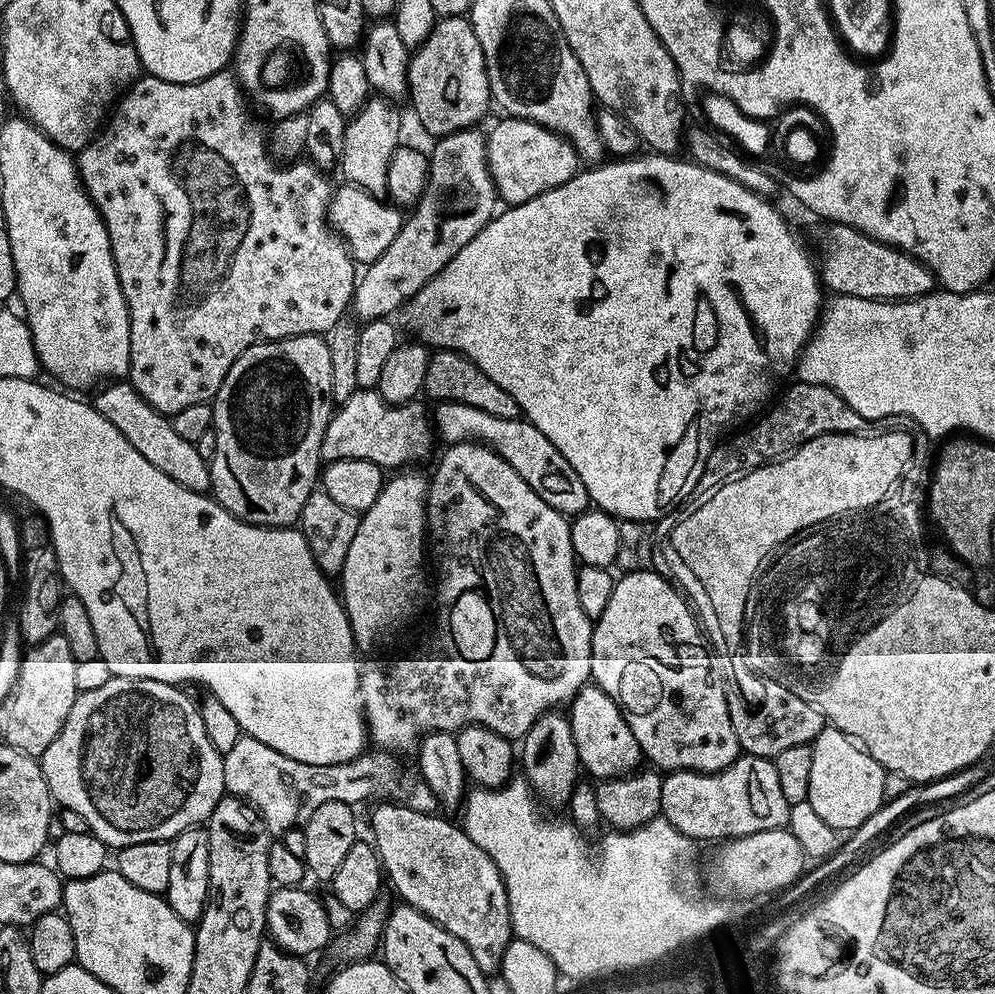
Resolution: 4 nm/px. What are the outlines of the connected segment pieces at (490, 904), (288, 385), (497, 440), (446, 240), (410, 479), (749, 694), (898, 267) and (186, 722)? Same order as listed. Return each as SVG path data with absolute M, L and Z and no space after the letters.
M386 800L380 803L370 816L373 845L380 855L381 867L391 880L399 899L429 916L438 926L442 926L454 938L458 938L470 950L474 962L486 974L500 971L503 952L514 939L510 910L506 898L506 886L501 872L494 865L494 860L480 846L465 834L456 823L440 818L438 814L422 813L413 808Z
M323 335L288 336L285 340L265 340L259 344L251 344L247 350L230 366L222 386L216 392L212 405L212 431L216 433L216 449L210 461L212 469L211 495L230 514L234 514L247 524L263 524L265 528L282 528L292 526L299 521L302 506L306 506L306 498L317 491L318 477L322 472L320 447L328 421L332 419L334 401L332 399L332 383L330 382L330 350L328 341Z
M441 400L435 406L436 409L431 409L430 420L439 439L441 436L444 442L483 442L490 446L492 451L500 455L532 487L534 494L538 494L542 502L561 512L565 518L575 518L581 512L589 511L588 491L582 478L578 478L578 470L574 470L574 466L566 462L562 450L558 450L558 446L554 446L554 442L550 442L550 438L546 438L546 434L542 434L542 430L538 430L538 426L534 426L527 418L502 418L458 400Z
M476 126L463 128L460 132L452 132L435 141L436 145L428 156L428 181L424 183L424 193L420 195L420 201L409 211L412 212L409 216L407 213L406 219L400 225L398 238L394 238L394 242L386 246L386 254L382 254L359 273L350 305L351 315L357 321L391 317L391 312L402 300L409 301L426 282L434 279L452 261L454 254L458 254L458 250L462 250L462 246L473 240L497 215L498 193L488 169L486 136L478 129Z
M400 470L385 479L384 489L378 494L378 502L374 502L374 506L370 506L360 516L358 534L354 534L354 542L350 542L350 554L346 554L342 573L342 603L348 612L352 636L361 653L370 651L379 640L398 631L423 606L424 599L430 596L430 584L428 588L428 580L424 577L428 480L420 472L408 471L412 470Z
M737 654L726 660L732 684L736 687L734 700L740 703L740 712L738 708L738 715L732 725L741 749L749 756L775 758L782 754L782 750L790 750L790 746L811 744L826 726L823 711L812 704L804 708L802 698L788 690L779 679L767 680L764 676L755 676L748 669L749 661L744 661L742 656Z
M828 222L820 232L820 260L818 256L818 275L823 287L829 293L854 298L870 298L881 302L895 302L897 300L914 300L918 296L927 296L937 287L936 277L922 261L901 248L892 244L884 244L872 236L867 236L850 224Z
M113 676L106 686L98 686L98 690L86 690L79 693L70 706L70 714L54 742L39 757L40 769L52 791L52 799L61 809L69 808L86 818L88 831L97 836L109 849L119 850L126 846L134 846L134 842L154 842L155 840L176 839L188 828L195 828L207 821L209 814L218 806L218 802L226 795L224 787L224 757L214 746L210 746L210 738L206 738L206 726L202 726L202 714L197 701L187 696L187 691L181 690L175 684L163 684L153 680L131 680L125 676Z

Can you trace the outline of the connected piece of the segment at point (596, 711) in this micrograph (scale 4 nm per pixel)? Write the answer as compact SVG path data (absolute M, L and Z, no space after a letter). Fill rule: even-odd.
M589 682L572 697L570 701L570 719L574 730L574 746L578 746L580 767L585 773L595 778L615 778L627 776L641 763L642 753L634 730L620 712L620 705L610 694L606 694L596 685Z

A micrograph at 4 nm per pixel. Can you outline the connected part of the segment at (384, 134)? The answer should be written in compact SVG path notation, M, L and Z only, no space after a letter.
M376 94L369 98L357 112L353 112L344 126L344 141L338 161L339 171L344 171L343 179L349 184L357 184L368 192L383 193L388 187L388 163L396 148L401 147L400 112L392 108L393 101L383 95Z

